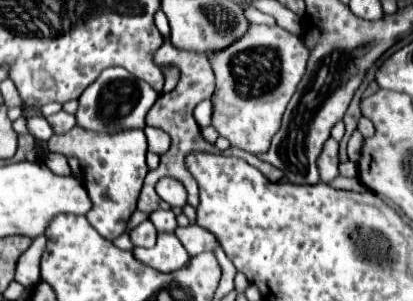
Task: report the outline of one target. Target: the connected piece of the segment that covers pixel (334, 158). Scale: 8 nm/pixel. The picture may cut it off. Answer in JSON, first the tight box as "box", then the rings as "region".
{"box":[320,139,340,183],"region":[[[328,139],[324,143],[324,153],[320,155],[320,177],[324,183],[330,183],[340,175],[338,165],[338,143],[334,139]]]}

